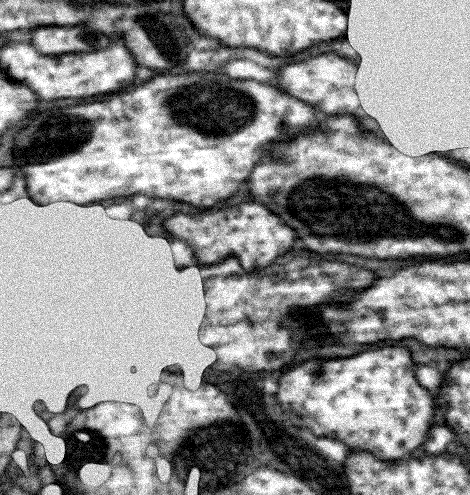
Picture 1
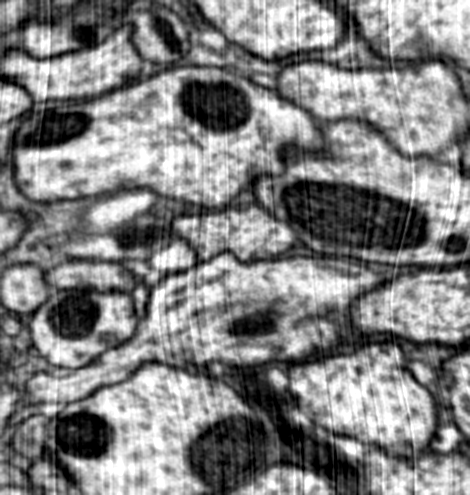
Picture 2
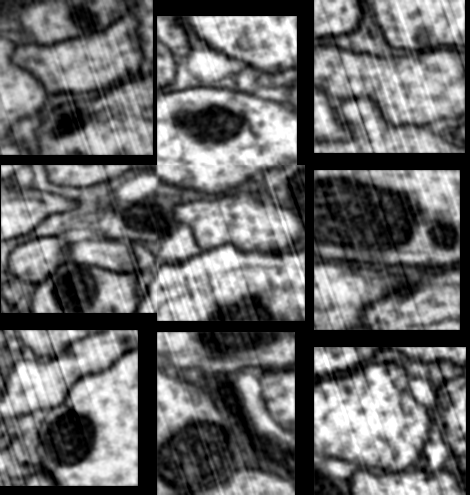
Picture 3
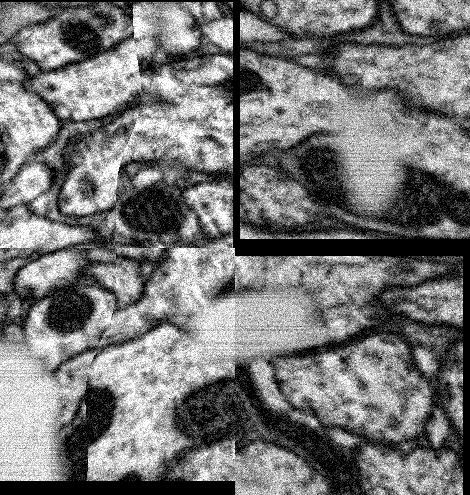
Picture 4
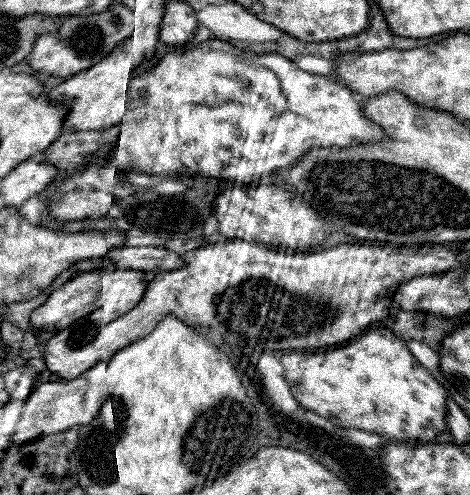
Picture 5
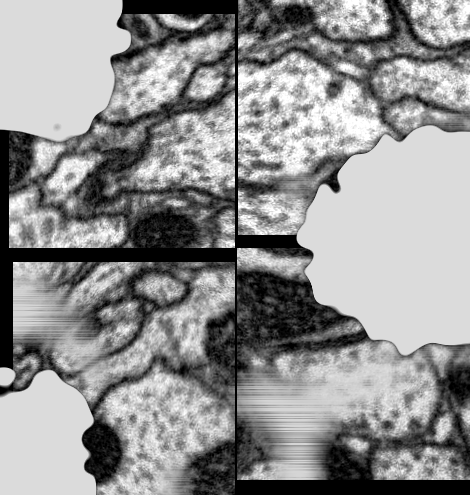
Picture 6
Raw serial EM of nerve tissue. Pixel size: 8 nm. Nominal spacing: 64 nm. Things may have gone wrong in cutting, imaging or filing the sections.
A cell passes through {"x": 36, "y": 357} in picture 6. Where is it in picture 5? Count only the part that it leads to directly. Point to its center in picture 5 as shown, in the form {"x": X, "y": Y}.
{"x": 18, "y": 381}

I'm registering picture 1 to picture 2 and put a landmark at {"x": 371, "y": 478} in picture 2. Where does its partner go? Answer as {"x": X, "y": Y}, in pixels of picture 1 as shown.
{"x": 359, "y": 480}

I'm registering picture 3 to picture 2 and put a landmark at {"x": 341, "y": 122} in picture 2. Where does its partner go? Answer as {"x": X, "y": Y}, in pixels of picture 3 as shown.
{"x": 344, "y": 101}

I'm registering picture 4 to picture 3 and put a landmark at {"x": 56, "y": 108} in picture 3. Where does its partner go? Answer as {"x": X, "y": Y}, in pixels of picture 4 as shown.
{"x": 64, "y": 133}

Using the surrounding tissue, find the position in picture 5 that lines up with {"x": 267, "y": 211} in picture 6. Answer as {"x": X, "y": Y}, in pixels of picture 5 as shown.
{"x": 265, "y": 207}

